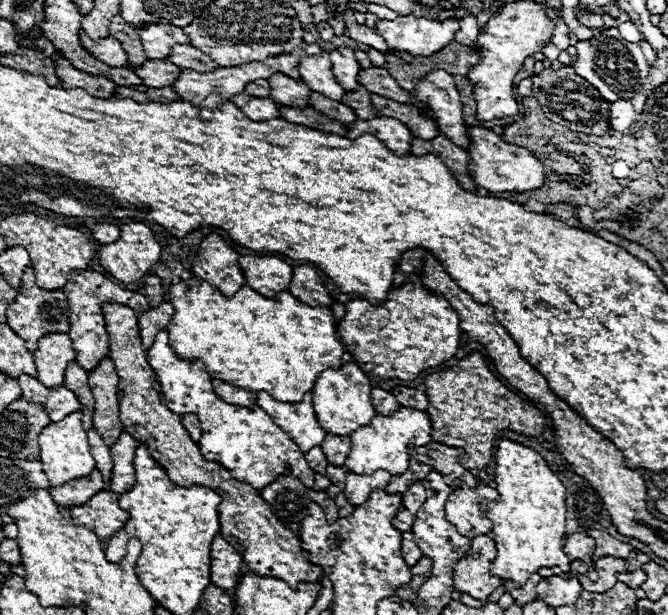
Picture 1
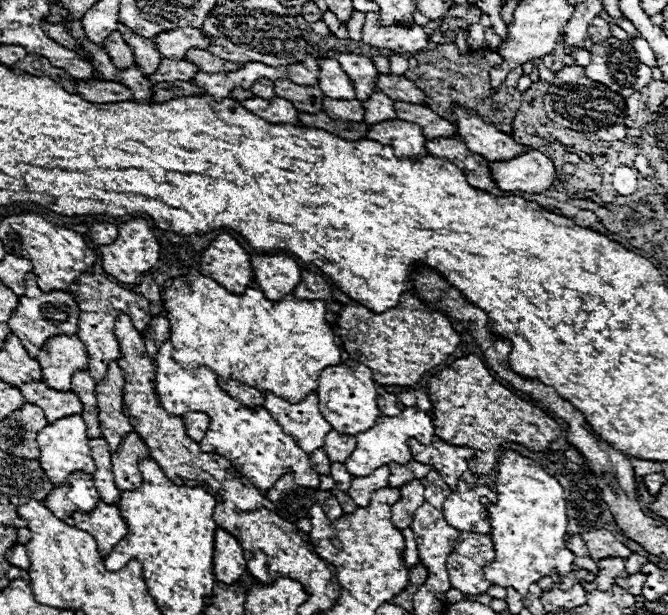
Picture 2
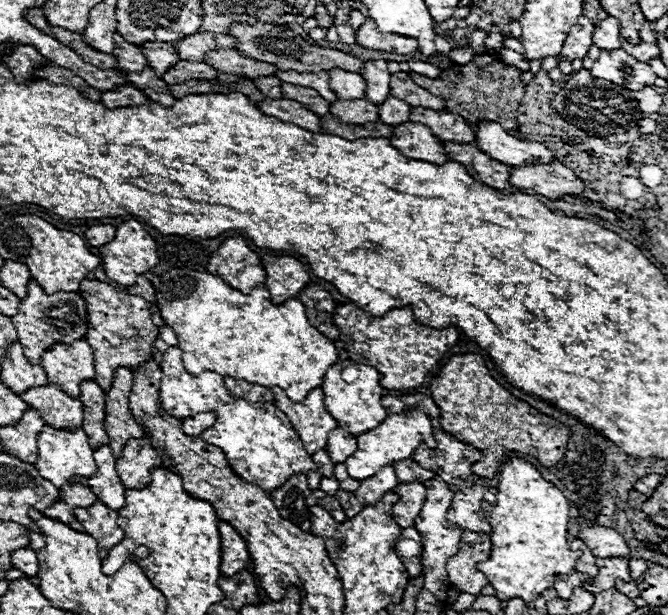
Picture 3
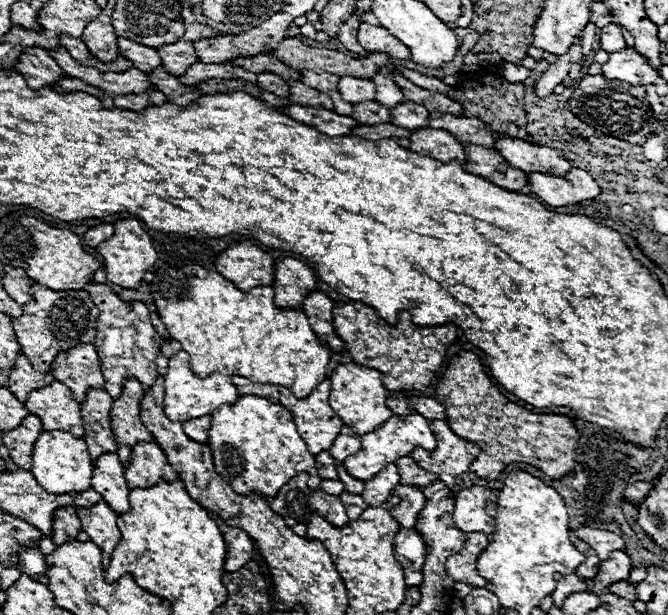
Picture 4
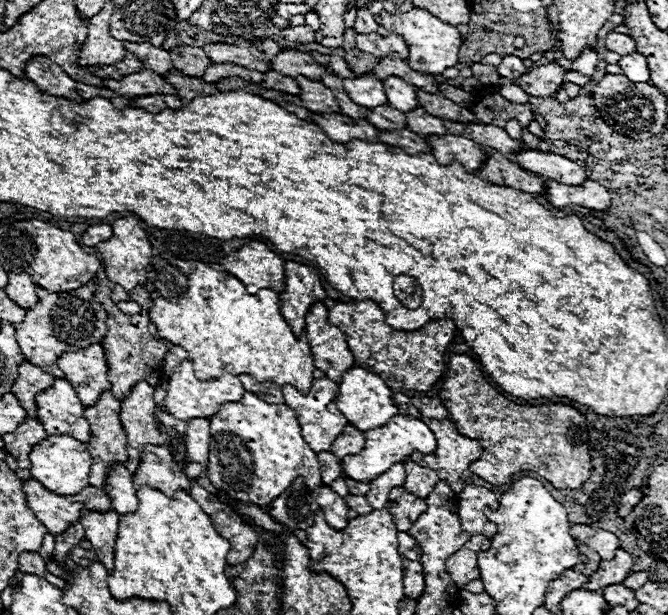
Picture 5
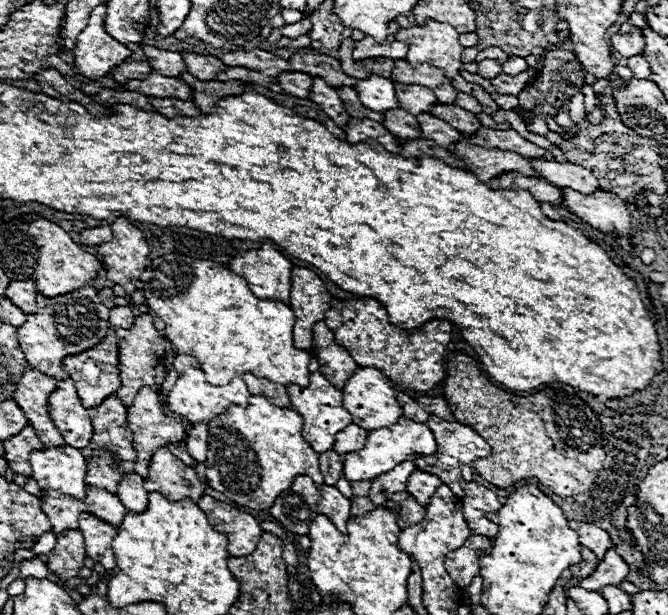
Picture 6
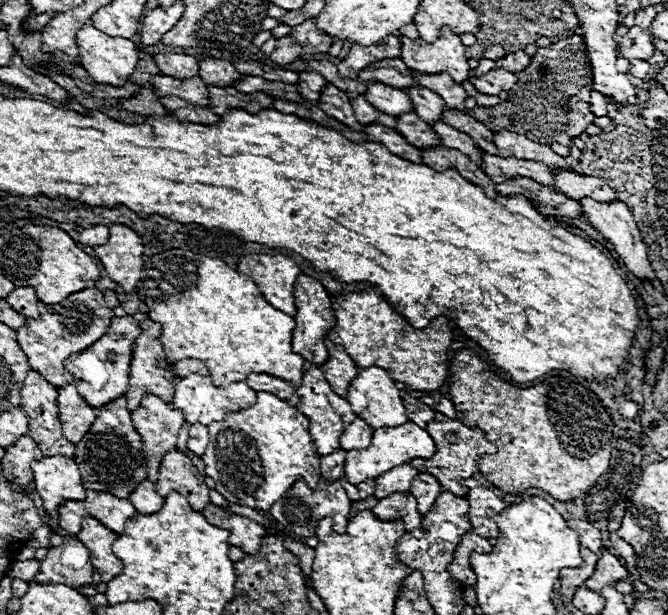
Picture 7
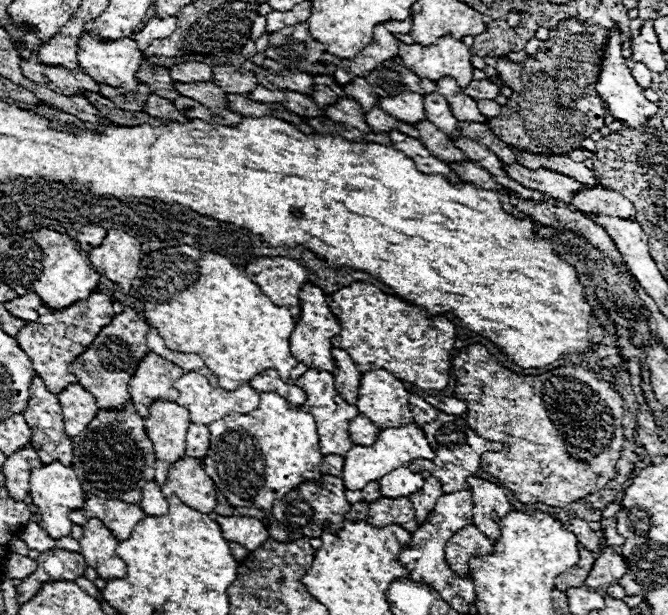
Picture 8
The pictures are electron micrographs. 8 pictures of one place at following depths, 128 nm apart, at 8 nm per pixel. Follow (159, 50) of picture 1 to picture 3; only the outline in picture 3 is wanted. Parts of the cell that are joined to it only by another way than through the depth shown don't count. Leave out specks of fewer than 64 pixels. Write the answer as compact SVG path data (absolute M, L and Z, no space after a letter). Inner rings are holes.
M196 32L176 42L182 60L204 60L204 52L212 48L236 48L236 38L228 34L214 32Z

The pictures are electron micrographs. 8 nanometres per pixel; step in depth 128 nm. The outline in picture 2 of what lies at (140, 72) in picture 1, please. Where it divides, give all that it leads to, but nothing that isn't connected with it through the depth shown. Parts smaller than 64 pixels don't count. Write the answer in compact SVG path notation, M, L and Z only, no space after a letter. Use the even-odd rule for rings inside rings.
M164 58L160 62L160 68L154 74L150 74L148 78L152 82L156 82L156 80L172 80L172 82L176 82L176 80L192 80L192 76L198 70L200 68L196 68L194 64L190 64L186 60L168 60L168 58Z

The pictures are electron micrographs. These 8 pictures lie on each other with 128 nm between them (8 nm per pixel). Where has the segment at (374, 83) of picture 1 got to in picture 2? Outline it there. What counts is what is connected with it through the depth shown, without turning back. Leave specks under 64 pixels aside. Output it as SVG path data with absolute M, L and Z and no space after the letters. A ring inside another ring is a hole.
M380 74L378 76L378 90L388 94L392 100L404 100L408 104L426 104L424 92L416 88L412 80L398 74Z

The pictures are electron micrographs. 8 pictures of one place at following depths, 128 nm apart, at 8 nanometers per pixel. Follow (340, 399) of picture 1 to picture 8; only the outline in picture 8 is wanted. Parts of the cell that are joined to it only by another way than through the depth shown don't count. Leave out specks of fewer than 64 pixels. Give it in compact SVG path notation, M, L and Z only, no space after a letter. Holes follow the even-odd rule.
M370 370L362 374L360 380L360 392L358 392L358 404L356 408L368 416L380 430L382 428L400 428L404 424L412 424L412 412L408 408L408 396L410 392L404 388L404 382L392 376L388 370Z

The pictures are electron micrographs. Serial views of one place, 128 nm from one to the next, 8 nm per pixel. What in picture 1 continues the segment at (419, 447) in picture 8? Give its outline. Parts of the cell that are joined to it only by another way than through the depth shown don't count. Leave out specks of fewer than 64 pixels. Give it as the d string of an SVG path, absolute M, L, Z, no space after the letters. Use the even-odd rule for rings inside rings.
M400 408L392 416L374 416L372 424L358 428L352 432L352 452L348 454L348 460L344 462L344 468L348 468L354 474L372 474L374 470L386 470L390 474L402 474L408 468L410 454L406 452L410 444L424 446L432 442L432 422L426 412L414 410L414 408Z

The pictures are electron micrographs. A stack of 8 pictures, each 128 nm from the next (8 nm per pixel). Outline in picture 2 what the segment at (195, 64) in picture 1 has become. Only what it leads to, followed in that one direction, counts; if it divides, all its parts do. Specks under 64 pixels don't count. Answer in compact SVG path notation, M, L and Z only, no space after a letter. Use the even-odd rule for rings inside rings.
M192 48L186 58L188 58L188 62L196 64L202 72L208 72L208 74L214 74L214 72L230 72L230 70L236 70L236 68L244 68L244 64L222 60L222 58L212 56L210 52L206 52L202 48Z

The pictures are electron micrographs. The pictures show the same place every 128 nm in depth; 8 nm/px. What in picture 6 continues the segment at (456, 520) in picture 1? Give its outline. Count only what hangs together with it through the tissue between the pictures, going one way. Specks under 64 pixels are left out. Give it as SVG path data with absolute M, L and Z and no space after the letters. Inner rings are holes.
M462 482L462 488L466 492L462 498L462 506L464 506L464 518L468 520L468 528L472 528L472 534L476 536L494 538L498 534L498 526L490 522L484 514L502 508L498 496L476 482Z

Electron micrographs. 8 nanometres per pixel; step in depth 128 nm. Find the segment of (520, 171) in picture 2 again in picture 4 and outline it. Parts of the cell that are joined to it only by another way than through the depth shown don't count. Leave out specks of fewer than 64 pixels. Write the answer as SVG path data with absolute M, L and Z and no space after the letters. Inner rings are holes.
M572 168L564 178L532 172L528 174L528 180L532 192L536 192L538 198L550 206L580 204L594 200L602 192L598 182L580 168Z

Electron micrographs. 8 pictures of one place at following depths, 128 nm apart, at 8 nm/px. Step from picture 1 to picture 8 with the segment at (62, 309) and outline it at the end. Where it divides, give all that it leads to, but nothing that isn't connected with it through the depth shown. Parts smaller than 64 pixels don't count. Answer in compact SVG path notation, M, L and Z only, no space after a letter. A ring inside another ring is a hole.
M92 292L88 300L76 302L70 308L64 308L60 312L50 310L48 306L40 306L38 314L40 318L36 322L26 322L26 326L16 334L16 340L20 348L24 348L26 356L32 360L32 368L44 380L46 388L58 396L68 384L78 384L78 378L70 372L70 364L80 354L84 354L90 342L96 338L96 334L106 324L110 324L114 316L112 298L102 292Z

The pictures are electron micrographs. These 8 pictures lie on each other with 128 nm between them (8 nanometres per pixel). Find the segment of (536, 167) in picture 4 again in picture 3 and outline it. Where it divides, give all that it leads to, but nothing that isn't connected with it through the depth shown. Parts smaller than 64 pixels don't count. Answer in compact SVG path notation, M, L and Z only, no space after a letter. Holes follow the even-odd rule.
M480 122L476 126L476 146L508 166L546 164L548 160L556 160L544 144L518 140L510 136L498 122Z

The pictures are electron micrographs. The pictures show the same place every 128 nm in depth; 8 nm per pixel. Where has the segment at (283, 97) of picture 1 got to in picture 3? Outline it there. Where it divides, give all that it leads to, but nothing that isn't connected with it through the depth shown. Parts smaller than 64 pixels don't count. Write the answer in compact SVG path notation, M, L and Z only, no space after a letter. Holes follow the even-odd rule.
M282 82L282 96L296 100L300 104L304 104L308 110L324 116L330 112L330 102L326 102L316 90L312 88L302 88L302 86L294 86L288 82Z

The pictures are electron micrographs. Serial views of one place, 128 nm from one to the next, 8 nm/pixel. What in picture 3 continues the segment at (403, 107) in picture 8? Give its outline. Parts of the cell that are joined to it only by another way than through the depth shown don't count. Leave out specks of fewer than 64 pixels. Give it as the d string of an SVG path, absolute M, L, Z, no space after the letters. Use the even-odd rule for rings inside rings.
M338 68L330 72L330 88L336 92L340 100L352 100L352 96L366 94L366 82L360 74L338 70Z

